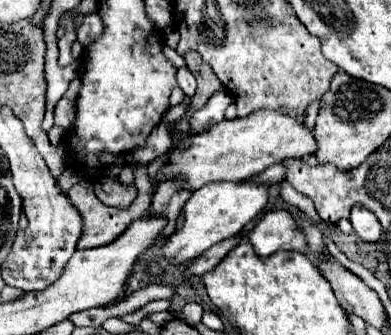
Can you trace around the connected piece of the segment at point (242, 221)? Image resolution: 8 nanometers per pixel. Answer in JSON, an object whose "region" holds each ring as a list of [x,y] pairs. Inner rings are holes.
{"region":[[[251,180],[205,184],[203,188],[195,190],[193,196],[187,200],[183,208],[185,224],[181,226],[181,230],[171,234],[169,242],[163,246],[163,256],[171,264],[179,264],[179,262],[189,264],[213,244],[237,236],[245,224],[249,224],[253,218],[261,214],[261,210],[267,204],[267,198],[269,198],[269,186]]]}

